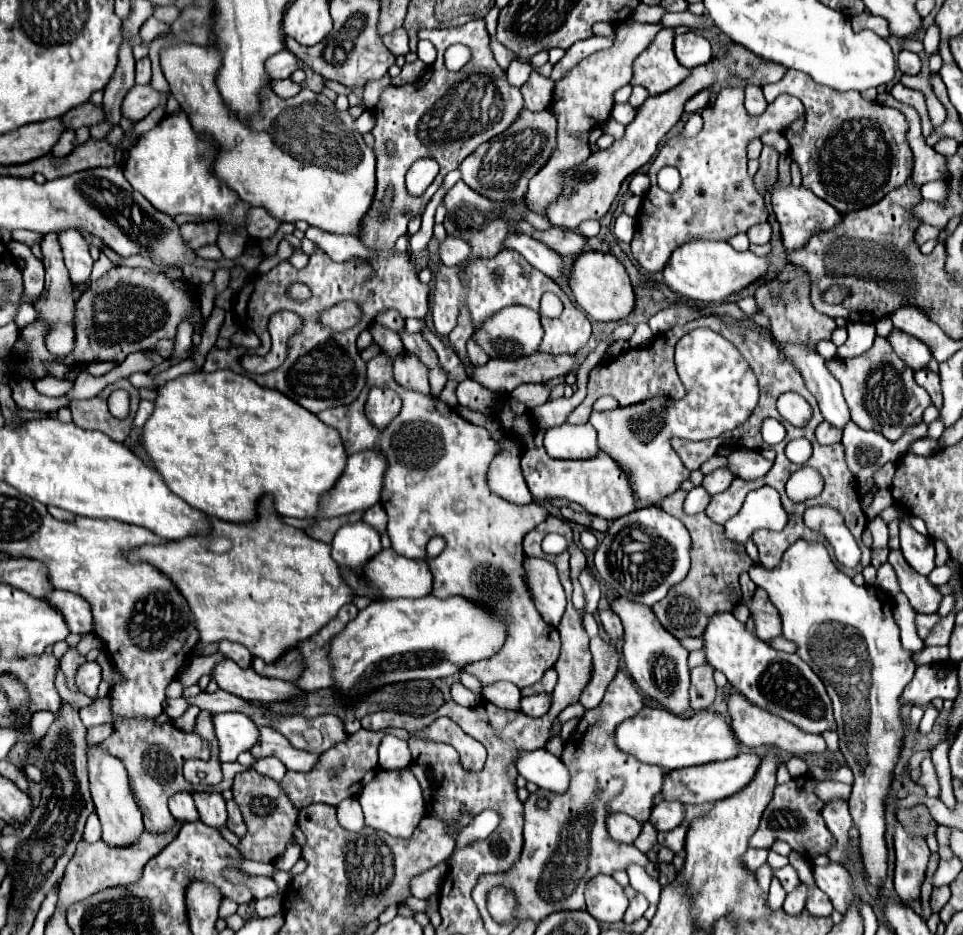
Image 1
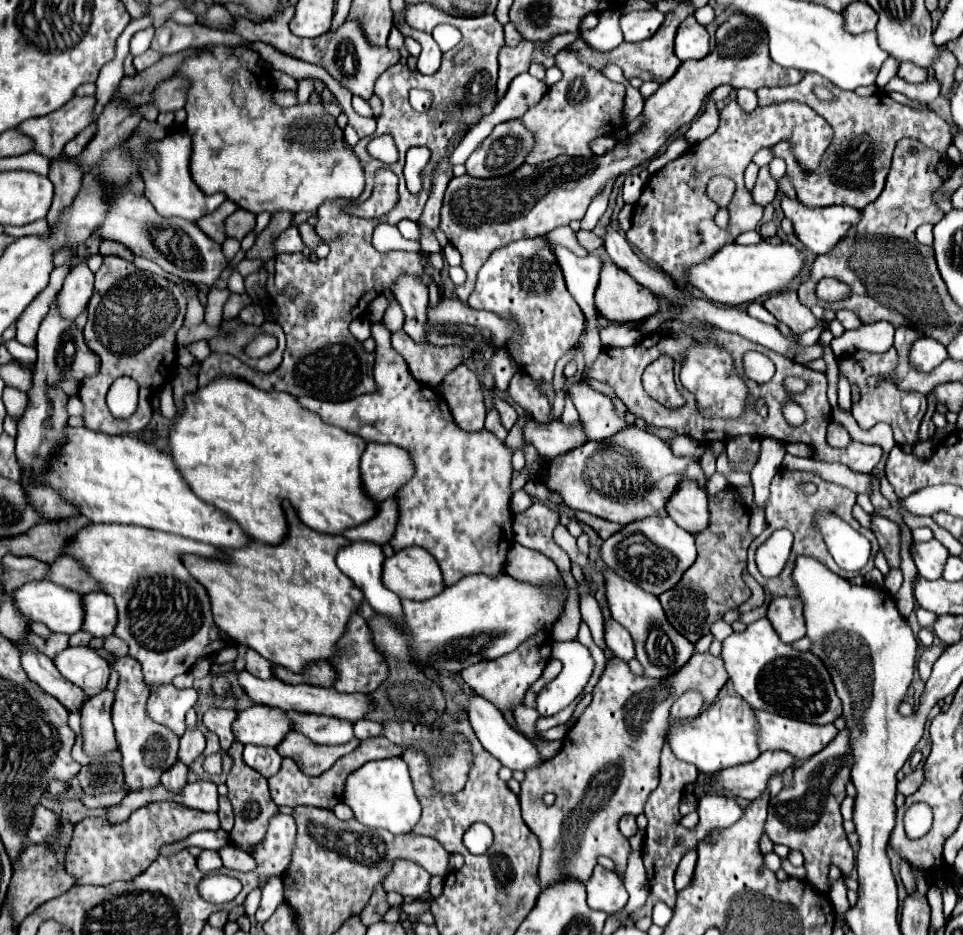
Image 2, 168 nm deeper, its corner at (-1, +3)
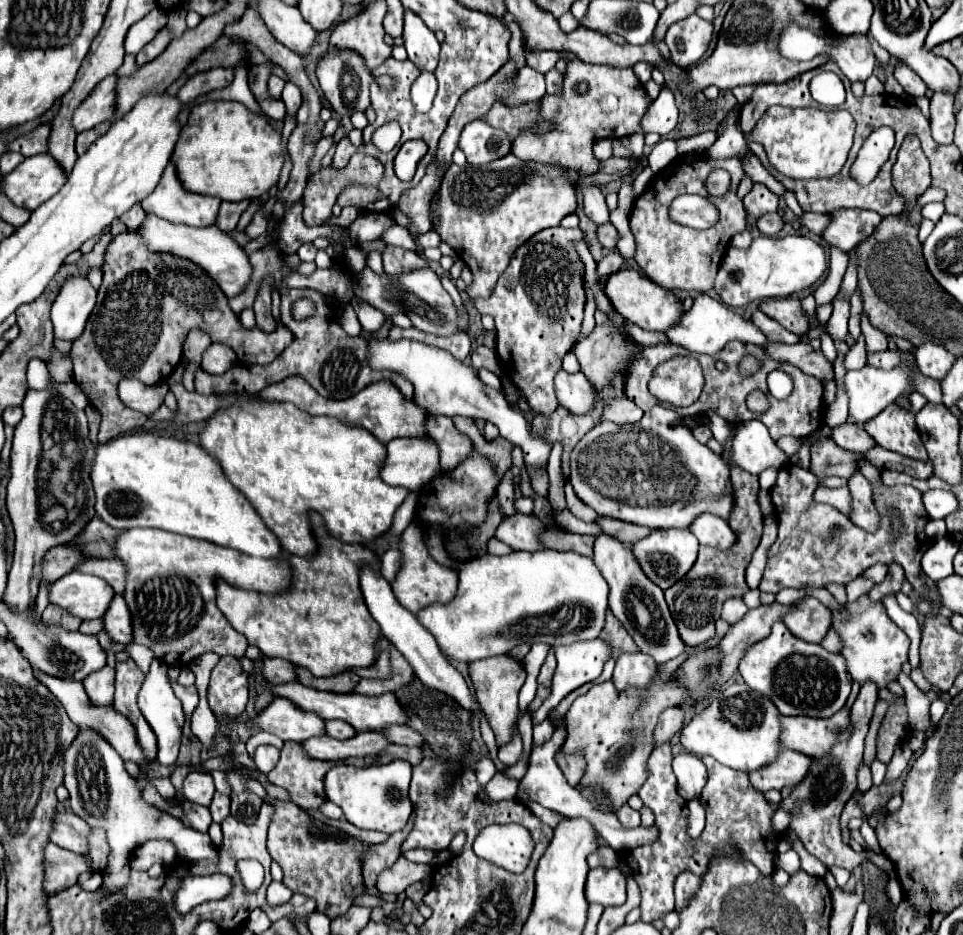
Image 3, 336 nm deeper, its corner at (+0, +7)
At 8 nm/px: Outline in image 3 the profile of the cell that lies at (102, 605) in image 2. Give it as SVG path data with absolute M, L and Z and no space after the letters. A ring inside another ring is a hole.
M115 595L109 603L109 609L103 615L103 629L117 643L131 643L131 615L127 613L127 603L121 595Z

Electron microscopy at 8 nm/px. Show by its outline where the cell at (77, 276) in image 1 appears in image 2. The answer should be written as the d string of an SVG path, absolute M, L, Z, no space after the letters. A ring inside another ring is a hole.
M86 263L76 265L64 279L62 289L58 291L56 297L58 313L68 321L76 321L76 317L82 311L86 311L92 293L94 293L94 273L88 269Z

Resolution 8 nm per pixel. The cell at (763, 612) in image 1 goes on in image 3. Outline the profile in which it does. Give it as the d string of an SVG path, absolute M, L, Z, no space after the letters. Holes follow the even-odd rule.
M805 595L781 617L781 621L795 637L809 643L819 643L829 631L831 609L825 607L819 599Z

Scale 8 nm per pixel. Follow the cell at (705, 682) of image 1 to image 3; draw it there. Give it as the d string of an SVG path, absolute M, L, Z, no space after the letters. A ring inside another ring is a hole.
M673 705L669 709L665 709L659 717L659 725L655 729L655 743L663 743L669 741L677 731L683 729L685 725L685 709L681 705Z

